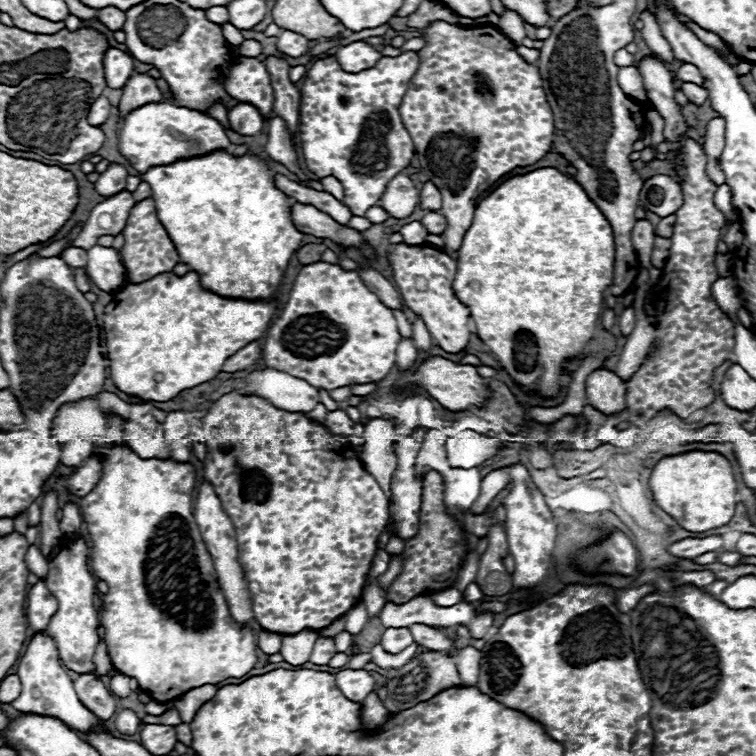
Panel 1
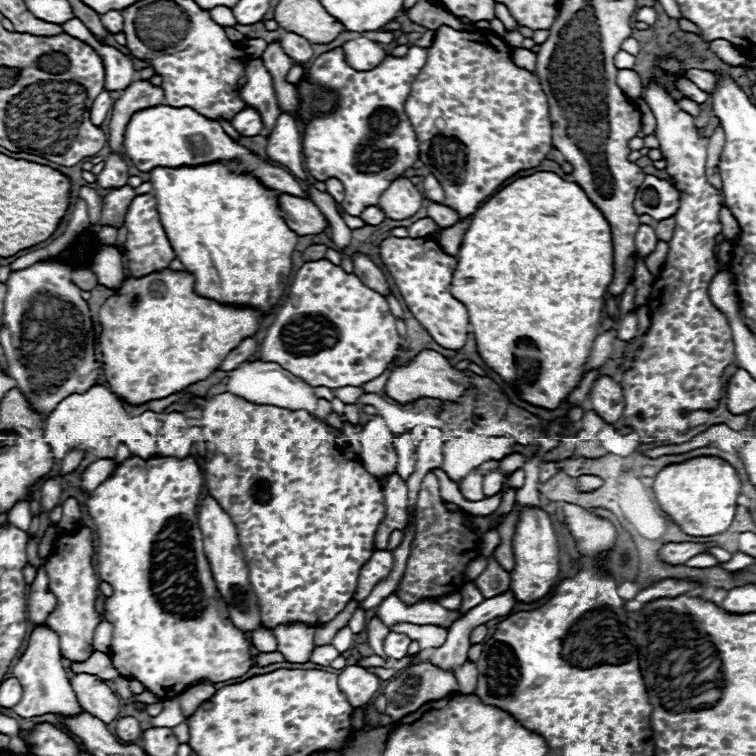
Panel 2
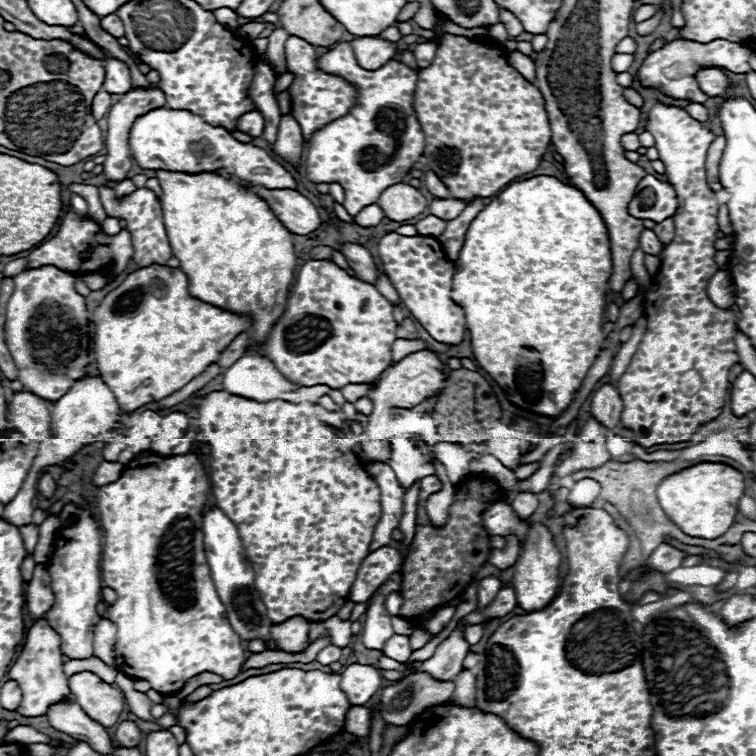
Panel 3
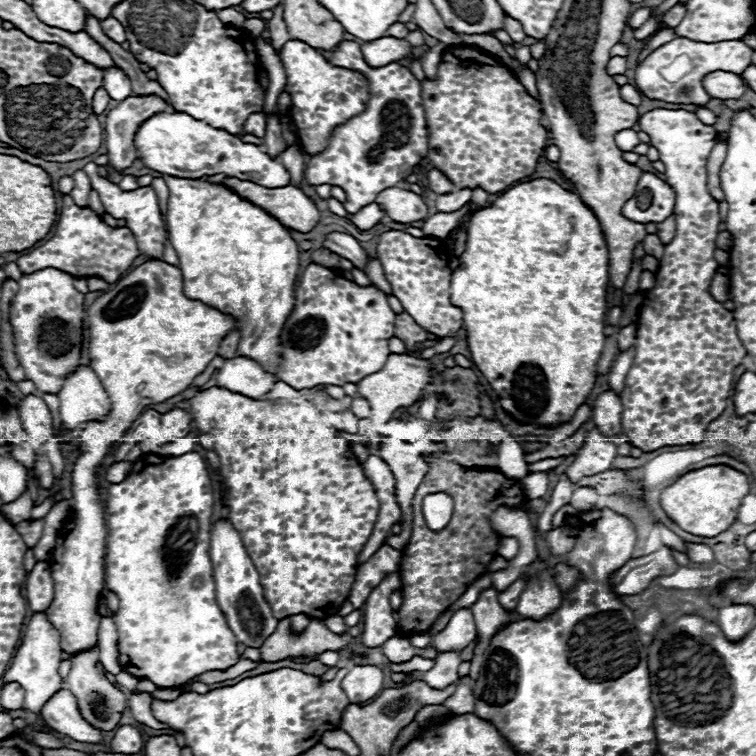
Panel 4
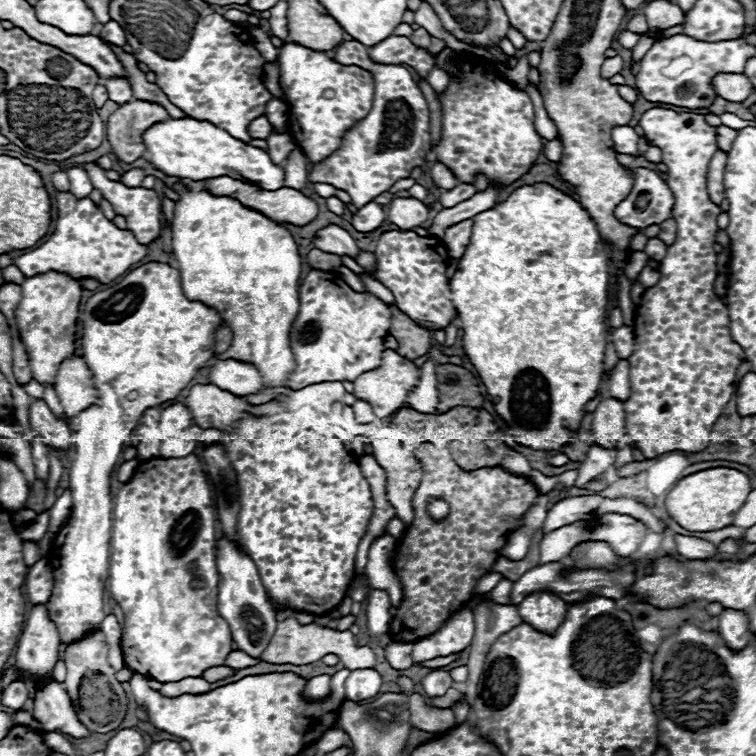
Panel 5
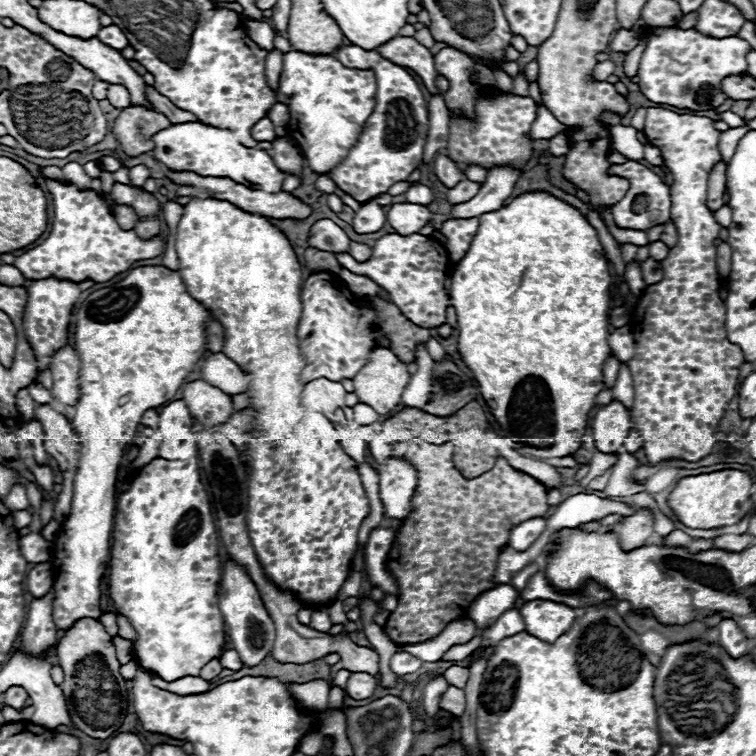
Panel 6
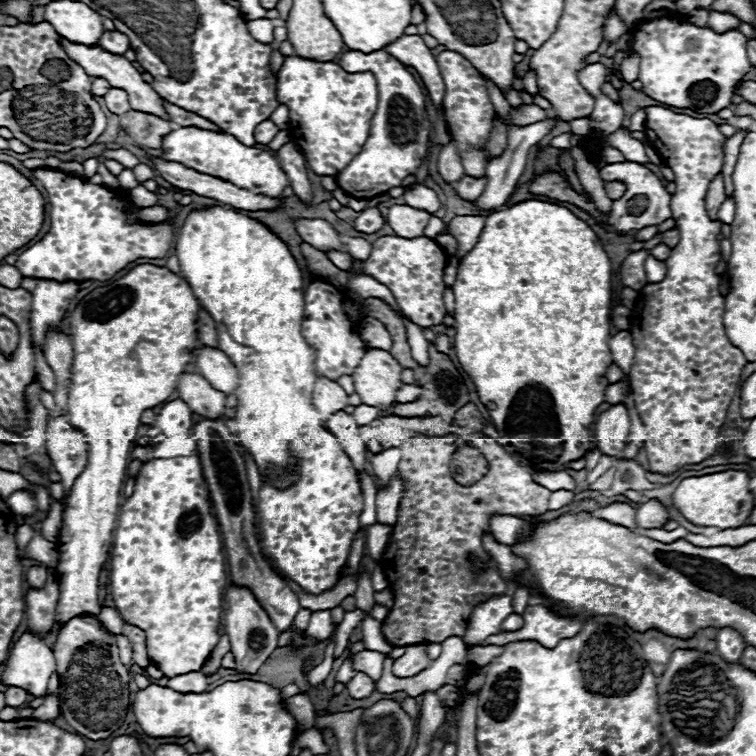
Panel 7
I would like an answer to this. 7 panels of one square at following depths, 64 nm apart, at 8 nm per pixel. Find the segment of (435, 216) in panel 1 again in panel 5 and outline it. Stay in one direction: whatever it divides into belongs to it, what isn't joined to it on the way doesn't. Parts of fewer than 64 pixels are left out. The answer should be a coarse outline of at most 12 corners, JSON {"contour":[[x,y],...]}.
{"contour":[[458,184],[440,196],[444,208],[472,198],[474,184]]}

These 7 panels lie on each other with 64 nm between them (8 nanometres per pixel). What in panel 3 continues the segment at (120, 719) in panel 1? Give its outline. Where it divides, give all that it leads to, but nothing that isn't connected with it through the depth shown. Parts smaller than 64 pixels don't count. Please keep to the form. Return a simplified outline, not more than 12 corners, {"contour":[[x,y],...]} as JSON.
{"contour":[[130,720],[114,734],[118,748],[138,748],[142,732]]}

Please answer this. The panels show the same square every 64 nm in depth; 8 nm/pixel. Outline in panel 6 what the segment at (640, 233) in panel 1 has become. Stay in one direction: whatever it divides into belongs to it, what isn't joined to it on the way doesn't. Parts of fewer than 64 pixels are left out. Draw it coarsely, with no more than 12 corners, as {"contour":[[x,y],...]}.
{"contour":[[650,242],[650,258],[664,260],[670,248],[664,242]]}

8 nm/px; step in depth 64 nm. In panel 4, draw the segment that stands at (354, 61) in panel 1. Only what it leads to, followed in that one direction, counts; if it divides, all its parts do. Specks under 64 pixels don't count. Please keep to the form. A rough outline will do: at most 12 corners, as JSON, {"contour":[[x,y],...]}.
{"contour":[[386,36],[364,42],[362,54],[370,66],[386,66],[414,58],[406,40]]}

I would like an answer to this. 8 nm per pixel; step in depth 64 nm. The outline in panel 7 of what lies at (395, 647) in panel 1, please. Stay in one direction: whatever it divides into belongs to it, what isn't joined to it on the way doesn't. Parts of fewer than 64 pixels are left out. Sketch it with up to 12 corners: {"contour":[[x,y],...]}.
{"contour":[[408,646],[394,660],[392,672],[410,678],[428,668],[432,660],[426,646]]}

